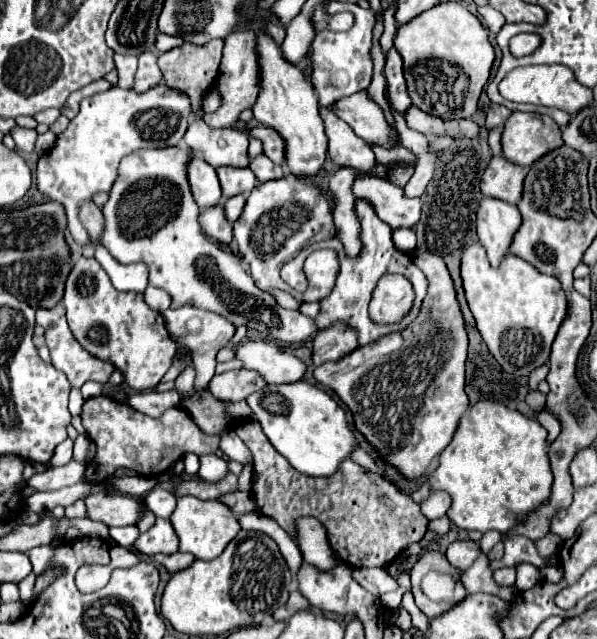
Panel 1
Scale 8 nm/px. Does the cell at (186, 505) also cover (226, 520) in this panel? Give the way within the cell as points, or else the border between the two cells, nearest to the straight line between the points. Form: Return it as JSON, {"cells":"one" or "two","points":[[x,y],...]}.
{"cells":"one","points":[[195,517],[217,518]]}

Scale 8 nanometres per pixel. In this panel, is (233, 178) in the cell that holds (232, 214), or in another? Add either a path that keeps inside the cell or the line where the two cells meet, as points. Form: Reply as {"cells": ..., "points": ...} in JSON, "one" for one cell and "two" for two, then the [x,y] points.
{"cells":"two","points":[[223,202],[228,197],[237,196],[237,194],[248,195]]}

